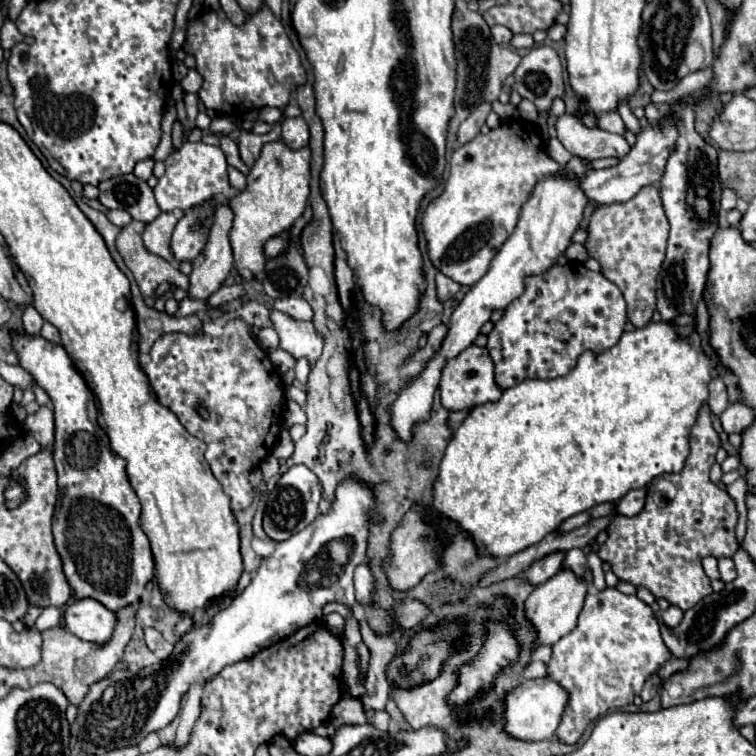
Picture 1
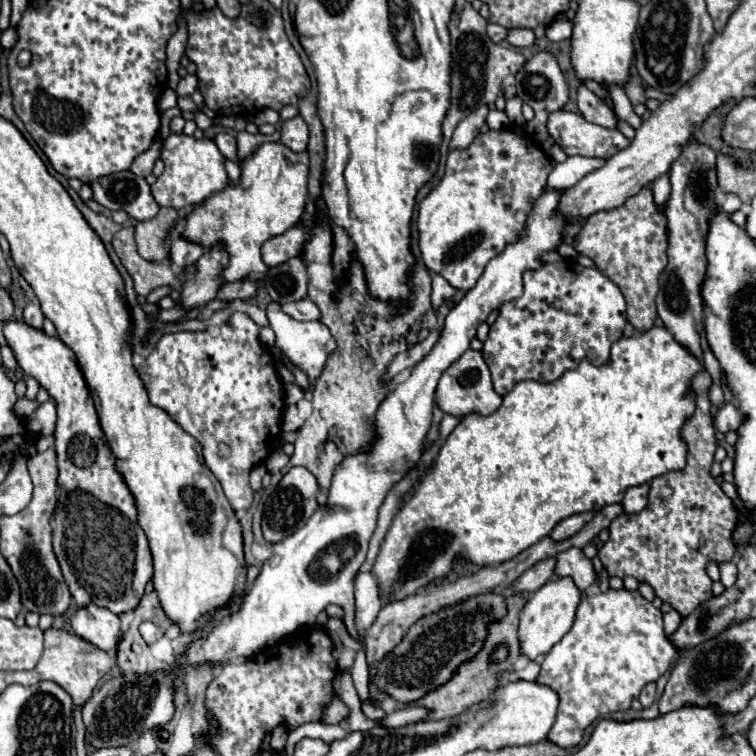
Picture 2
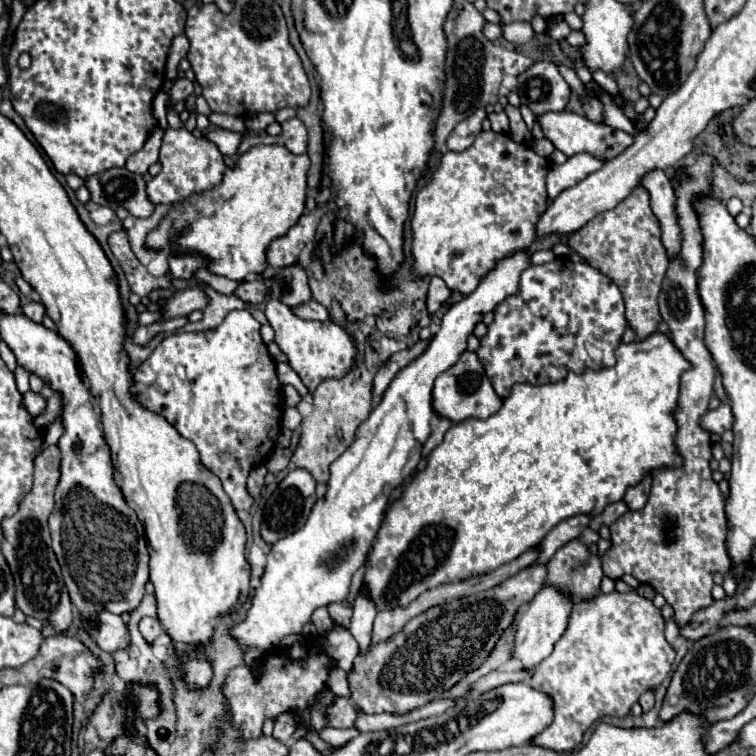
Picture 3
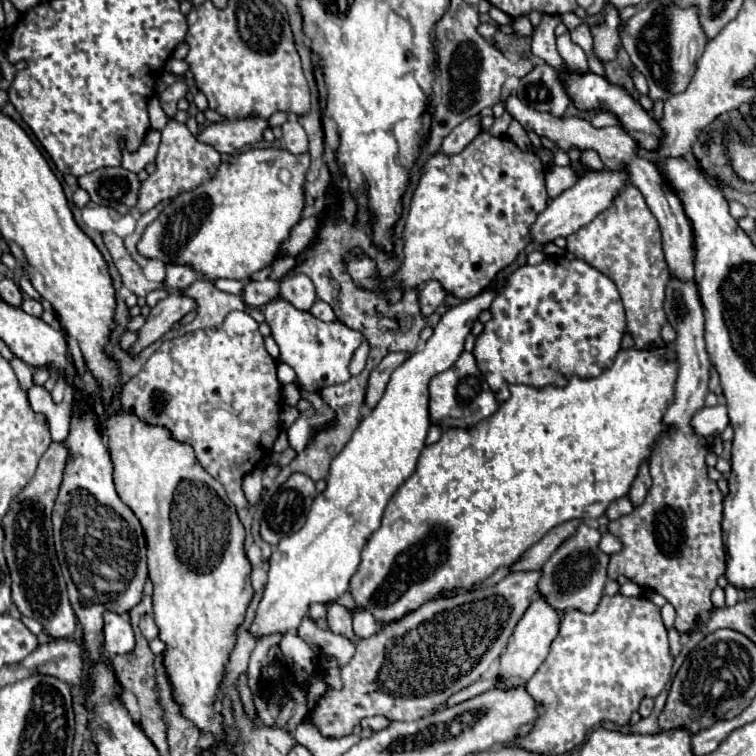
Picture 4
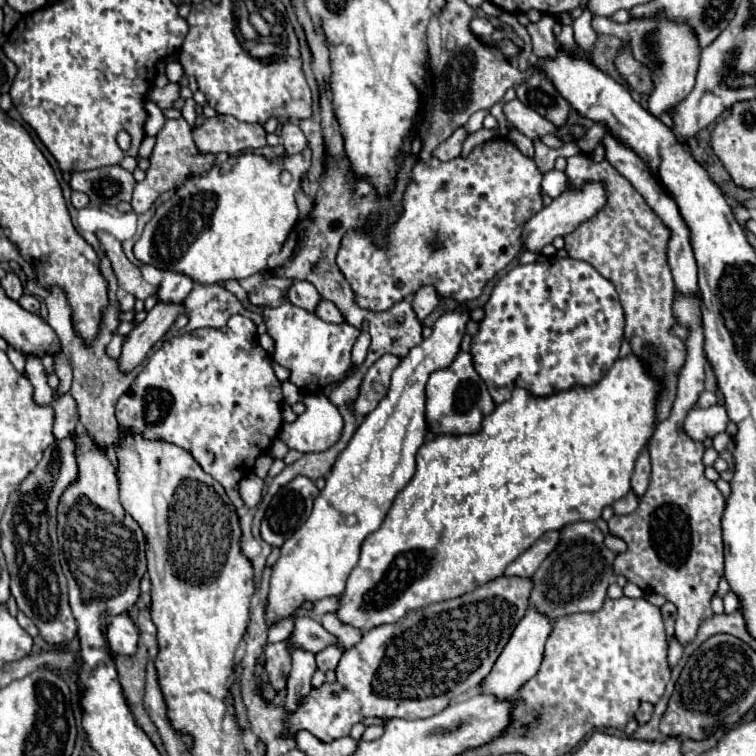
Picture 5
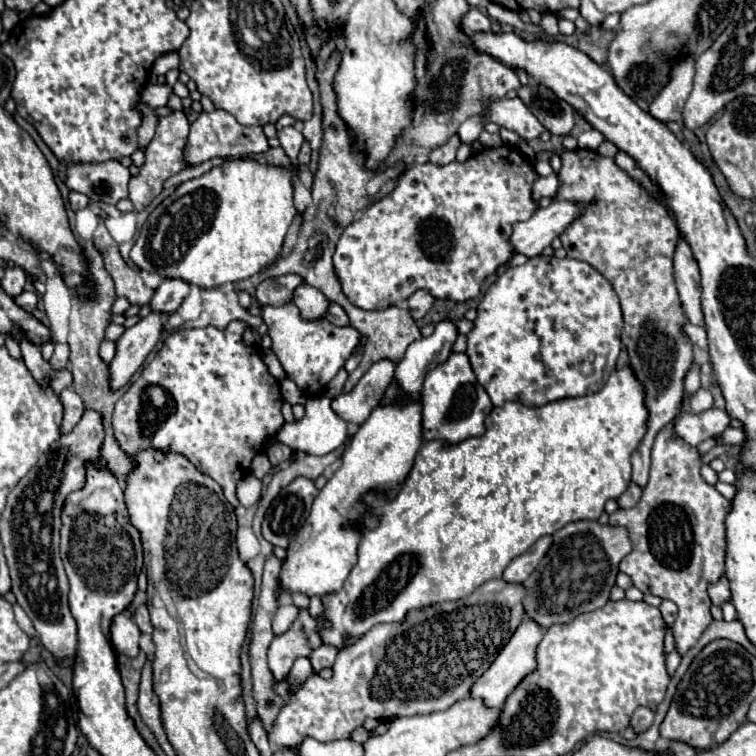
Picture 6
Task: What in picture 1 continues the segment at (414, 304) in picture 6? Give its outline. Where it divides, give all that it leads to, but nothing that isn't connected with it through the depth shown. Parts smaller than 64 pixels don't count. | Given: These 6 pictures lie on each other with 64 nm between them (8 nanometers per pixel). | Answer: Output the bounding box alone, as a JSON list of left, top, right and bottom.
[436,272,460,302]

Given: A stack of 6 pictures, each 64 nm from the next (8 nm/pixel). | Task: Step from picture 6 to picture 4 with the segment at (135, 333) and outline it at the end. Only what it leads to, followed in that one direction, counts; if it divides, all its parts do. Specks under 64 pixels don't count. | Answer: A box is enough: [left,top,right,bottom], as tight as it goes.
[130,294,196,356]

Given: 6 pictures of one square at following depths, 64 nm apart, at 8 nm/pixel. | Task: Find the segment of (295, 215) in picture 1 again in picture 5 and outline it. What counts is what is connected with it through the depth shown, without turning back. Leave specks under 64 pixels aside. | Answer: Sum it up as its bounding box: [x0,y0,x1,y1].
[134,148,310,284]

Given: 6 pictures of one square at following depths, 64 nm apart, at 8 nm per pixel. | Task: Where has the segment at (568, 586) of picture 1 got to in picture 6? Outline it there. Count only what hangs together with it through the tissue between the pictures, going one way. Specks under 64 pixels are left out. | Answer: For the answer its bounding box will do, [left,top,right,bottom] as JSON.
[470,618,544,708]

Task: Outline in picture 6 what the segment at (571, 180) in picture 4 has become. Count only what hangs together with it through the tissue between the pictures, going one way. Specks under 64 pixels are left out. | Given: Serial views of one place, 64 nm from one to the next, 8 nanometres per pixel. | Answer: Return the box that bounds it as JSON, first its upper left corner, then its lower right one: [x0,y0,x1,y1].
[532,174,558,204]

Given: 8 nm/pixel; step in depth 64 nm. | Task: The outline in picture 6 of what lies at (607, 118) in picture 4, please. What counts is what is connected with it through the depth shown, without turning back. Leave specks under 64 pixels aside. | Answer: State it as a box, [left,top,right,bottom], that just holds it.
[578,130,604,150]

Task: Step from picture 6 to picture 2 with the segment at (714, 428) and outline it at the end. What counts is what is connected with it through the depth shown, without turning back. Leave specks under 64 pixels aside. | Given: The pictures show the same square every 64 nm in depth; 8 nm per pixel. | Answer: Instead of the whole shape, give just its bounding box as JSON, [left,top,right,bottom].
[712,404,742,434]

